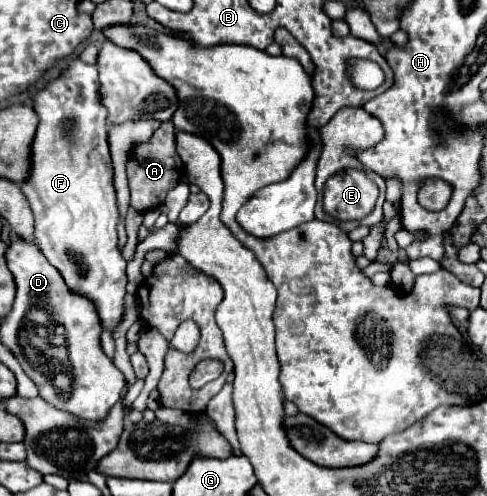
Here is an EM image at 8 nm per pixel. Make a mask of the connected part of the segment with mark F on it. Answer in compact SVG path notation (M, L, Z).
M80 58L72 60L68 70L52 80L50 84L46 84L44 90L40 90L34 96L34 110L40 116L40 124L38 124L38 132L32 144L32 170L30 170L30 178L28 182L22 186L22 192L28 196L30 204L32 204L32 212L34 212L34 220L36 220L36 228L34 228L34 236L38 242L38 248L42 250L42 254L48 258L48 262L62 274L66 286L74 292L80 294L88 300L94 302L98 316L100 316L100 324L104 330L114 332L116 326L120 324L122 316L124 316L124 296L126 296L126 260L122 258L122 252L118 248L118 234L116 234L116 226L118 226L118 204L116 204L116 190L114 190L114 172L112 172L112 160L110 160L110 150L108 150L108 130L106 130L106 108L100 102L100 92L98 92L98 70L96 66L90 66L86 62L82 62Z

